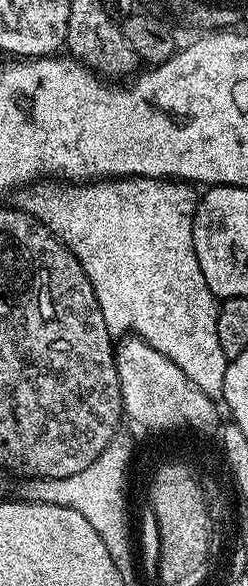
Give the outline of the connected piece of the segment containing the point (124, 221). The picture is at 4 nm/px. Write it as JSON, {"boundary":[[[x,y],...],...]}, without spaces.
{"boundary":[[[120,177],[117,179],[99,179],[97,181],[92,181],[89,183],[63,183],[58,179],[42,179],[37,183],[31,183],[21,190],[17,194],[18,201],[16,201],[17,208],[21,209],[23,213],[32,215],[36,218],[41,225],[48,227],[48,231],[52,231],[67,245],[72,251],[72,255],[76,255],[76,259],[80,263],[80,267],[84,267],[84,271],[88,275],[88,279],[92,283],[94,288],[94,294],[96,299],[100,303],[100,311],[104,315],[104,323],[108,327],[108,331],[112,335],[126,335],[134,334],[139,338],[142,338],[143,341],[146,341],[158,352],[162,352],[168,360],[171,360],[176,367],[180,367],[180,371],[184,373],[188,378],[199,379],[198,377],[203,377],[204,380],[210,381],[210,387],[208,386],[208,393],[210,397],[214,399],[221,398],[222,392],[224,391],[224,371],[226,370],[228,364],[228,358],[224,355],[224,351],[220,351],[220,338],[216,335],[216,319],[218,318],[218,307],[220,304],[219,298],[214,296],[214,292],[208,287],[208,283],[204,283],[204,275],[200,275],[200,263],[196,259],[196,247],[192,243],[192,223],[194,222],[194,215],[196,212],[196,206],[198,204],[199,194],[194,193],[195,186],[193,184],[187,183],[185,181],[176,181],[173,179],[163,179],[161,177]]]}

